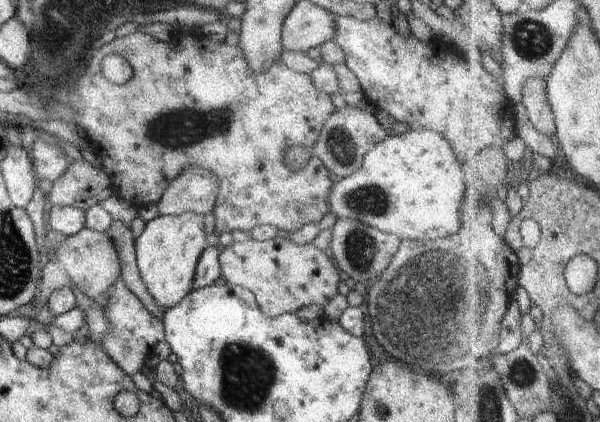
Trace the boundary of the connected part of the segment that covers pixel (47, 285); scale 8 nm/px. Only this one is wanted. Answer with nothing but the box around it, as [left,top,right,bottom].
[33,227,121,308]

